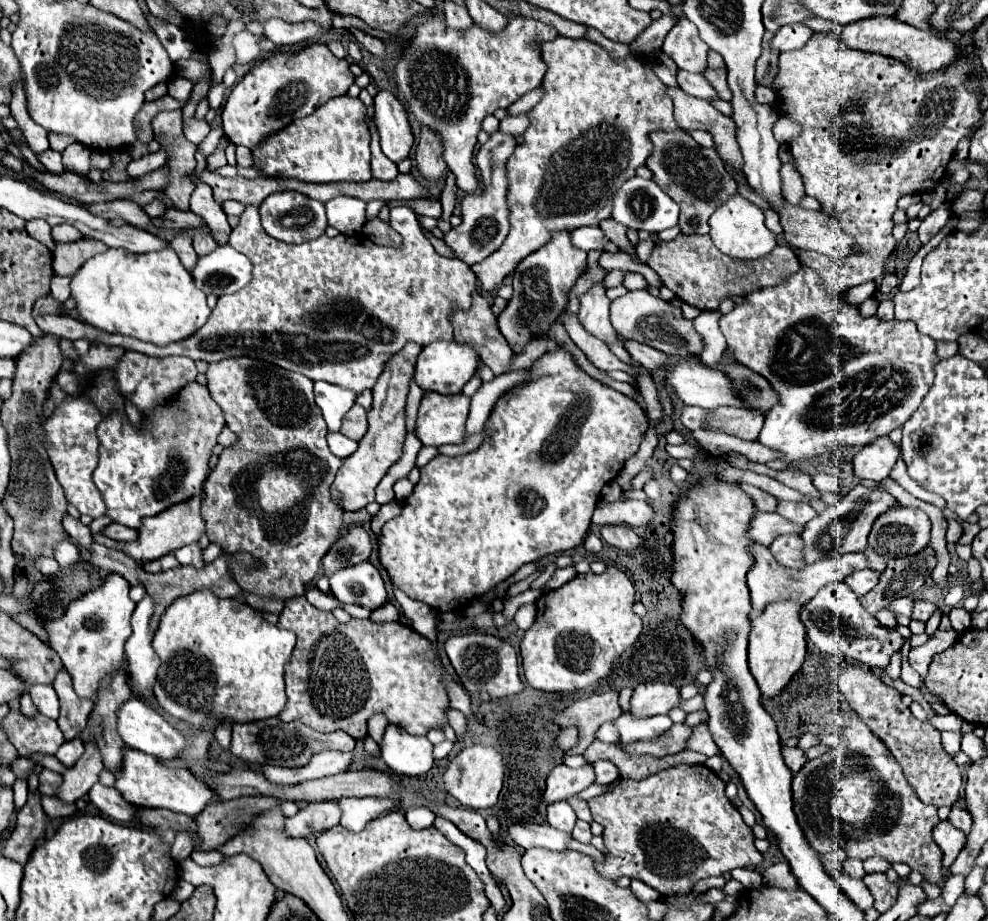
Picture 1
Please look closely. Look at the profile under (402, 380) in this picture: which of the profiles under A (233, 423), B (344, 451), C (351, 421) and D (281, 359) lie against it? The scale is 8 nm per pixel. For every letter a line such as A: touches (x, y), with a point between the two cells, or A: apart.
A: touches (331, 484)
B: touches (353, 452)
C: touches (367, 428)
D: touches (392, 355)

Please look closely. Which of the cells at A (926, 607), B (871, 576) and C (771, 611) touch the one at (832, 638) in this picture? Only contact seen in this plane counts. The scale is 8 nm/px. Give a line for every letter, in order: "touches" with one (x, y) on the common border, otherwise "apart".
A: apart
B: touches (851, 588)
C: touches (803, 622)

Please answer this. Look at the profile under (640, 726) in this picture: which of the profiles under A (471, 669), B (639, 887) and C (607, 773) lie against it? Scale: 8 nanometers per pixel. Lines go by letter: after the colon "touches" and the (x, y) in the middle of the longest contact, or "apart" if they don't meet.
A: apart
B: apart
C: apart

